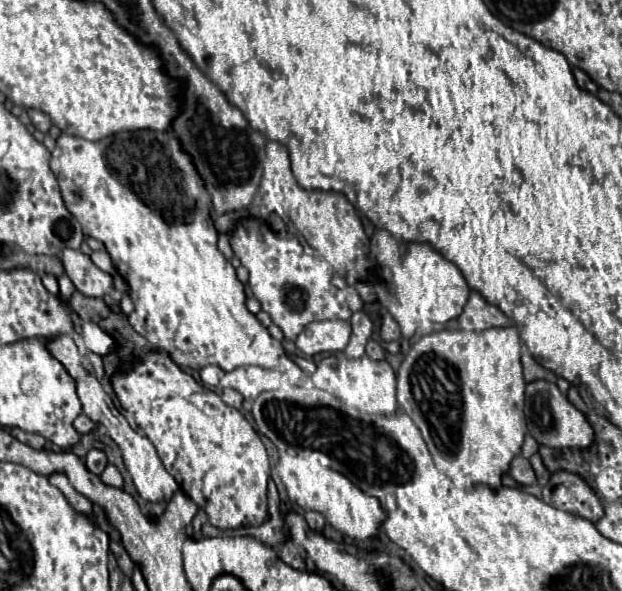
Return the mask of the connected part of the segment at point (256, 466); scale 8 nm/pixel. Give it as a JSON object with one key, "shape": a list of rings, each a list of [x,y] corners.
{"shape":[[[153,349],[141,359],[133,361],[131,371],[117,371],[111,375],[113,391],[123,409],[135,415],[137,425],[155,445],[165,469],[173,475],[179,487],[207,513],[209,523],[219,529],[257,527],[269,519],[267,513],[267,479],[269,459],[265,445],[249,421],[211,389],[197,383],[189,373],[179,369],[167,351]]]}

